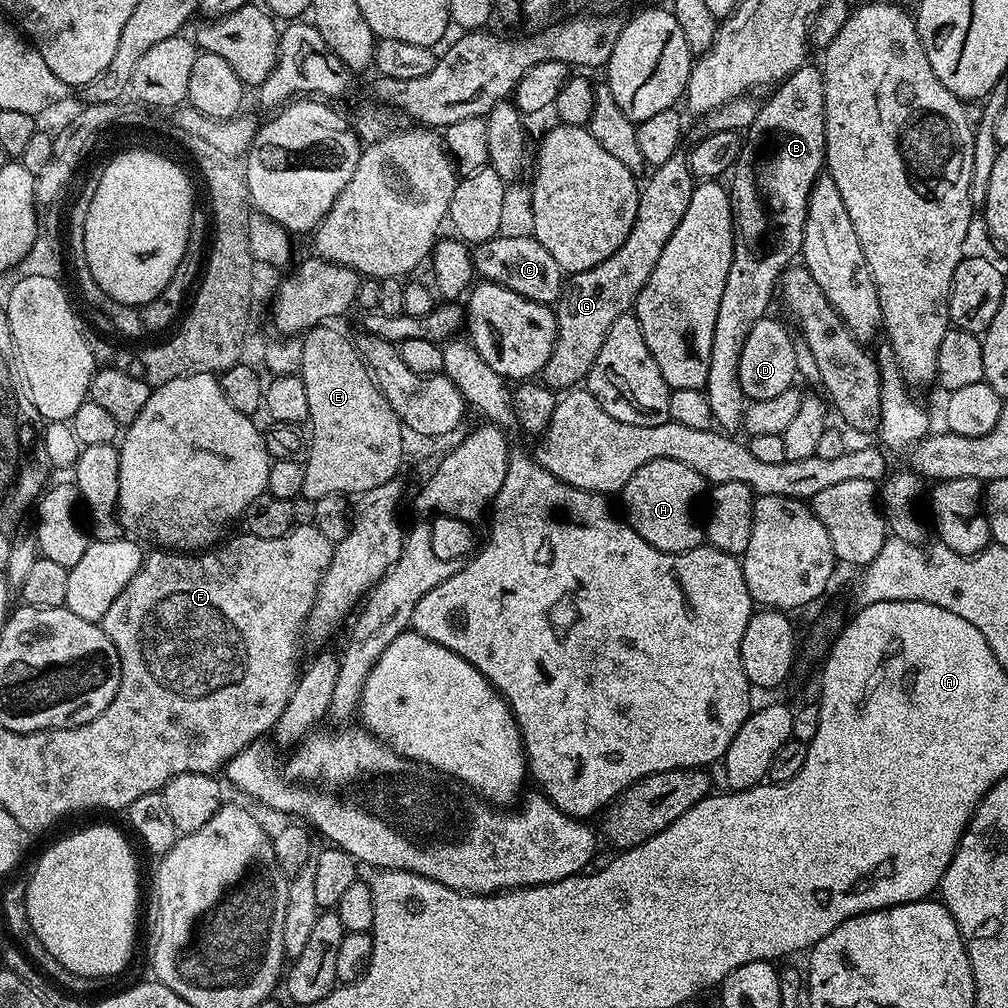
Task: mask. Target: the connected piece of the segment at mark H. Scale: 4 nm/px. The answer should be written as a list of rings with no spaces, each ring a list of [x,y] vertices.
[[[673,460],[646,462],[626,482],[622,493],[627,524],[650,546],[663,552],[688,552],[702,544],[702,532],[692,525],[692,503],[706,488],[706,481],[690,466]]]

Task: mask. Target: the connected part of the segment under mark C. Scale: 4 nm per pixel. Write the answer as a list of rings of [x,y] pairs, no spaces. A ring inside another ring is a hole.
[[[531,234],[495,236],[492,240],[475,245],[471,255],[475,275],[489,284],[500,284],[506,290],[514,290],[514,294],[522,298],[549,306],[555,305],[560,298],[562,273],[558,262],[554,262],[554,254],[550,254],[550,250],[546,250],[546,246],[539,244]]]

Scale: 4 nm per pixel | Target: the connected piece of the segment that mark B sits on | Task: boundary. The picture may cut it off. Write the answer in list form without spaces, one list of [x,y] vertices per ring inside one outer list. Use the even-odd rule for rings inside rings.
[[[806,62],[775,85],[773,92],[776,93],[764,105],[757,107],[754,122],[746,129],[740,156],[730,173],[735,246],[715,318],[710,368],[704,387],[715,425],[728,434],[739,431],[743,425],[746,397],[738,366],[745,338],[754,322],[767,315],[781,273],[800,253],[808,195],[826,164],[823,71],[812,62]]]

